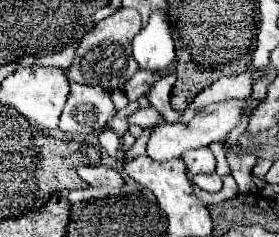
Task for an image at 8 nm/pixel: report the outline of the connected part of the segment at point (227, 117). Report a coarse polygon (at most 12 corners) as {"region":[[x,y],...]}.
{"region":[[262,100],[206,106],[188,124],[150,132],[148,152],[158,162],[224,140]]}

